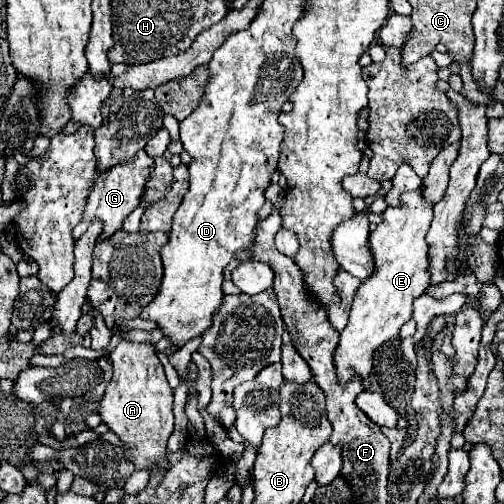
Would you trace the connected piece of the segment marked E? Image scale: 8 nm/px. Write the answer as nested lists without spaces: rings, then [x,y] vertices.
[[[421,190],[405,192],[401,196],[399,206],[387,208],[383,212],[383,224],[377,226],[369,234],[369,250],[373,254],[375,272],[367,280],[363,280],[359,284],[359,288],[355,292],[355,298],[353,298],[353,304],[351,304],[349,324],[341,332],[339,346],[337,346],[335,356],[333,356],[333,364],[335,364],[335,370],[337,370],[337,376],[339,376],[341,384],[351,382],[353,378],[361,378],[361,380],[367,378],[371,368],[373,368],[373,354],[375,354],[375,350],[385,340],[391,340],[393,336],[397,336],[401,326],[411,320],[411,316],[413,316],[413,300],[419,298],[427,290],[427,286],[429,286],[429,272],[425,270],[425,266],[429,266],[429,260],[427,260],[429,246],[425,242],[425,236],[427,236],[431,218],[433,218],[433,206],[429,202],[425,202]]]

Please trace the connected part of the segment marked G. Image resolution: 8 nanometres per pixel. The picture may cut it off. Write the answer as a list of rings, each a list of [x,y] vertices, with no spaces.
[[[139,150],[131,162],[121,162],[117,166],[111,166],[105,172],[99,172],[97,178],[95,178],[95,182],[93,182],[93,186],[89,188],[89,196],[87,196],[87,204],[85,204],[85,210],[83,210],[83,218],[75,226],[73,238],[79,238],[89,228],[91,218],[101,218],[103,224],[105,224],[105,230],[101,234],[101,240],[105,240],[105,238],[113,236],[117,230],[121,230],[123,220],[141,202],[141,194],[145,190],[145,182],[149,178],[151,170],[153,170],[153,158],[145,150]]]

